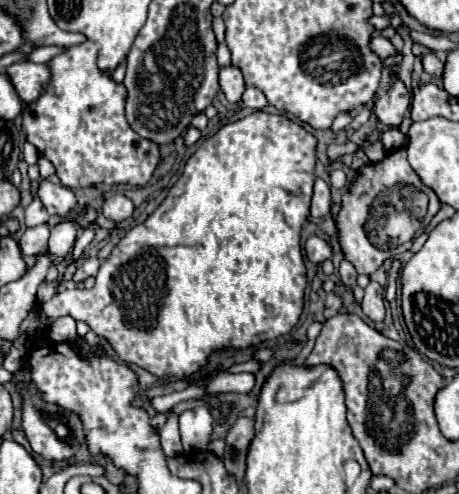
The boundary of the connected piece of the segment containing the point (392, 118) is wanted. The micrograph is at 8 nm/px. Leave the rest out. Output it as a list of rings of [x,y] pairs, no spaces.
[[[400,79],[394,81],[394,87],[375,100],[375,114],[382,125],[398,127],[410,107],[410,93]]]

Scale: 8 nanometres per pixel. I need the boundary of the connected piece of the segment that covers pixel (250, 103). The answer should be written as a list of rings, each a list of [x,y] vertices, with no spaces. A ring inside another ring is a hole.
[[[246,87],[246,89],[244,89],[244,93],[242,93],[242,103],[244,103],[246,107],[250,107],[250,109],[264,109],[264,107],[268,105],[264,93],[262,93],[260,89],[256,89],[256,87]]]

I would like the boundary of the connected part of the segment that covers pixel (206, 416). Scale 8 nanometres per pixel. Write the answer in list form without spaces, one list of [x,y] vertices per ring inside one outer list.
[[[200,406],[194,407],[192,411],[182,411],[179,416],[179,430],[184,451],[186,453],[190,453],[190,449],[206,451],[212,427],[214,419],[206,407]]]

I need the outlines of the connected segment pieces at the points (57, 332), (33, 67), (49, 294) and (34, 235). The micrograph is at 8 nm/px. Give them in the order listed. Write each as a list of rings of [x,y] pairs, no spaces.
[[[72,317],[56,319],[50,323],[50,337],[56,337],[56,341],[74,341],[76,339],[76,321]]]
[[[32,61],[14,63],[6,69],[6,73],[8,73],[12,85],[16,87],[16,93],[20,95],[20,99],[26,103],[36,101],[50,83],[48,65],[38,65]]]
[[[44,281],[40,287],[38,287],[38,293],[36,293],[36,297],[38,297],[38,301],[48,301],[48,299],[52,299],[54,295],[56,295],[56,289],[58,289],[58,283],[56,281]]]
[[[38,225],[30,227],[20,237],[20,249],[24,255],[40,255],[48,251],[48,237],[50,237],[50,225]]]

